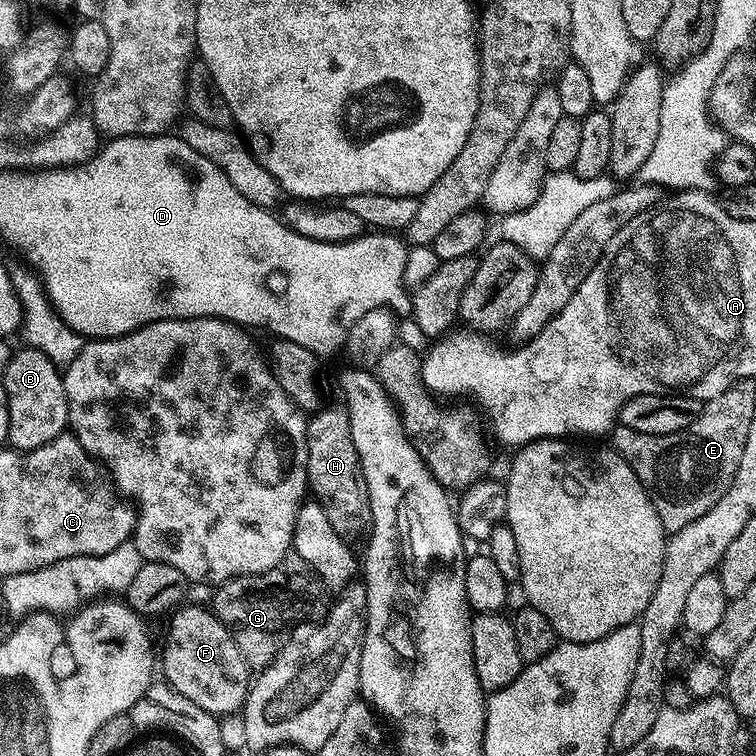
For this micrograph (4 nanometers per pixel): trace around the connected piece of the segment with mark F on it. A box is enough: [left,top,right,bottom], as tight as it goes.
[158,604,250,718]

